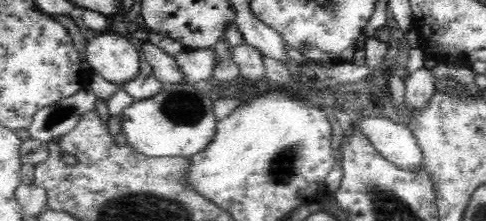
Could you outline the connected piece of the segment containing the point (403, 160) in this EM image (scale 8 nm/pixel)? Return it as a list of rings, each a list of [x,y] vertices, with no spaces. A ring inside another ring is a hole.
[[[366,115],[361,120],[361,130],[379,154],[403,171],[417,172],[424,168],[422,150],[411,130],[388,118]]]

